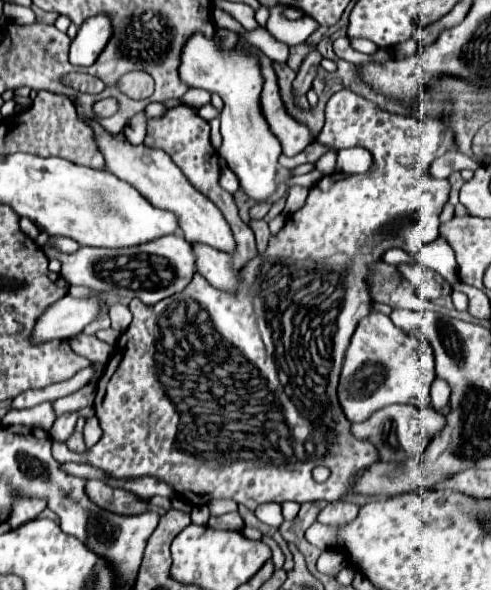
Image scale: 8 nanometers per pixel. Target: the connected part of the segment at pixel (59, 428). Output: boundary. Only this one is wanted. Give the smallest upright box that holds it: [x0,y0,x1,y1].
[49,411,89,441]

